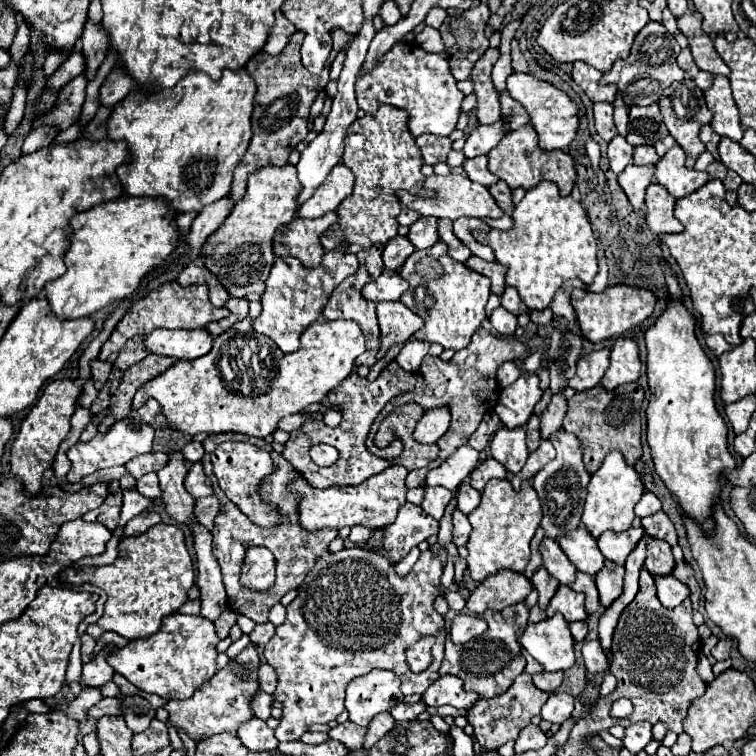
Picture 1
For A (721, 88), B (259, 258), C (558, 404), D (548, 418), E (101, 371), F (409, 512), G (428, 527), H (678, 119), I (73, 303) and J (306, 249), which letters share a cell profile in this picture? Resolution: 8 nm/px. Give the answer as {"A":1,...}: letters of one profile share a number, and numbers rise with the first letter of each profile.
{"A":1,"B":2,"C":3,"D":3,"E":4,"F":5,"G":5,"H":6,"I":7,"J":8}

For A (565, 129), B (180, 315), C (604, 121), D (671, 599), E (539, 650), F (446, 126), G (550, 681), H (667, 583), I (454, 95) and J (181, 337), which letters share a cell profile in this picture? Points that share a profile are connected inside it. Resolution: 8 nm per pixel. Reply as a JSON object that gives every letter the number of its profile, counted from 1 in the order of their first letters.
{"A":1,"B":2,"C":3,"D":4,"E":5,"F":6,"G":7,"H":4,"I":6,"J":8}

